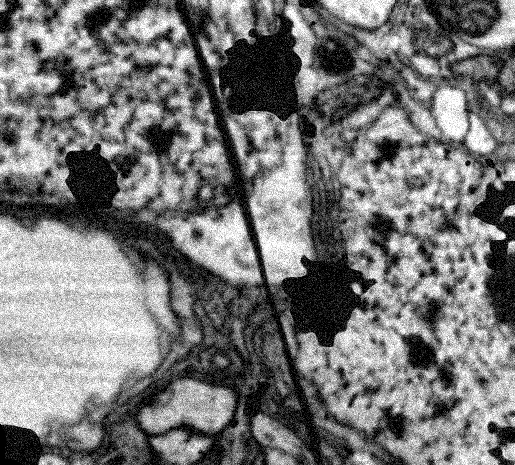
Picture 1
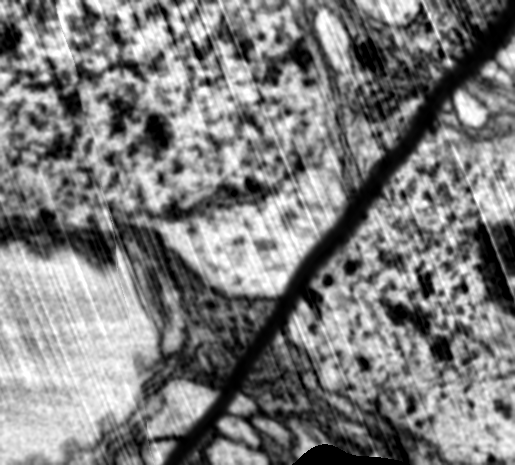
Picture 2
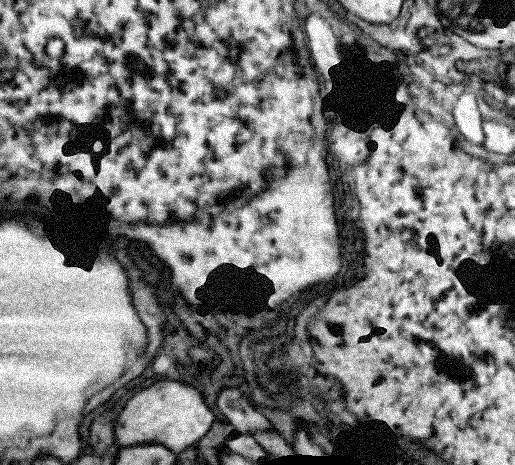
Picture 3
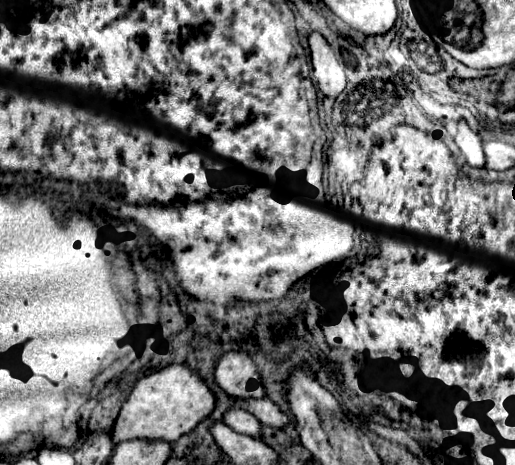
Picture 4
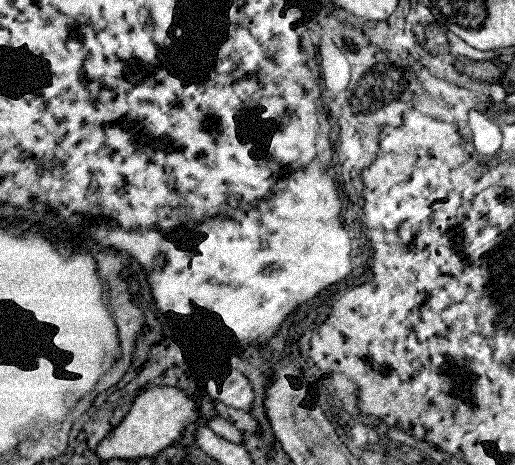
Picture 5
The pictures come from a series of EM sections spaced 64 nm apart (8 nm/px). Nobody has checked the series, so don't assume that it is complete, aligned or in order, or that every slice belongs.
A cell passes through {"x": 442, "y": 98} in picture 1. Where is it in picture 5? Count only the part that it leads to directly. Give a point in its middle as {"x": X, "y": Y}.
{"x": 488, "y": 136}

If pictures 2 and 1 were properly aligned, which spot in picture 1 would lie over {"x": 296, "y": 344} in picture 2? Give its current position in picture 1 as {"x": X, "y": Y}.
{"x": 309, "y": 375}

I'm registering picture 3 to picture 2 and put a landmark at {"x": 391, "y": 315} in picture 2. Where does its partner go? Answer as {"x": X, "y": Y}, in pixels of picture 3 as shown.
{"x": 412, "y": 342}

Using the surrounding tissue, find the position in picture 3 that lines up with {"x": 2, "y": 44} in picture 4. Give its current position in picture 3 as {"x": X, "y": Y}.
{"x": 13, "y": 15}

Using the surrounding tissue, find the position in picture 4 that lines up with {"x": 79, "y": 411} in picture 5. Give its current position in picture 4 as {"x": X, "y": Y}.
{"x": 84, "y": 397}

